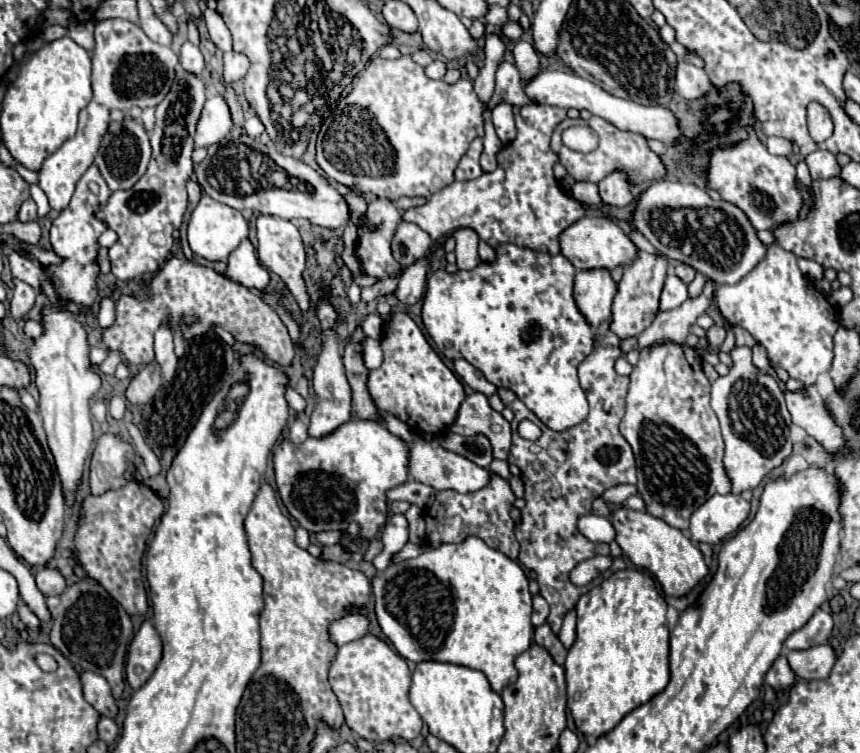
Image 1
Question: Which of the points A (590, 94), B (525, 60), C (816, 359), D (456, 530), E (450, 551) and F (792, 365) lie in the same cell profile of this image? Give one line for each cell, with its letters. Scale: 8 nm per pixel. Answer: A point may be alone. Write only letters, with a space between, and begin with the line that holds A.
A
B
C F
D
E

